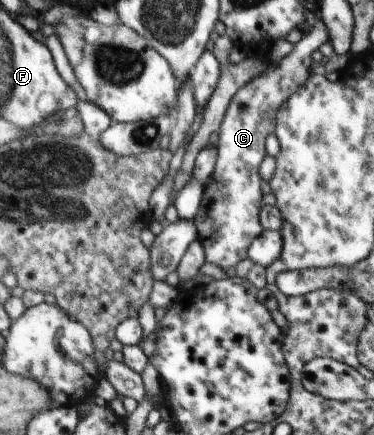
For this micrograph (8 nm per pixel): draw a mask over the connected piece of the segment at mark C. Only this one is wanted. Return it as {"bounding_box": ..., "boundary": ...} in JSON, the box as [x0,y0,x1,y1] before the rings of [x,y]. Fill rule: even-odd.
{"bounding_box":[194,22,329,271],"boundary":[[[321,22],[293,44],[292,51],[283,60],[279,63],[268,62],[263,74],[242,86],[225,111],[216,145],[217,162],[205,184],[200,210],[194,219],[198,240],[205,250],[205,260],[224,271],[235,268],[239,262],[247,259],[249,246],[264,231],[259,218],[263,198],[259,166],[266,156],[266,138],[275,132],[281,104],[310,77],[312,55],[325,42],[329,42],[329,32]]]}

